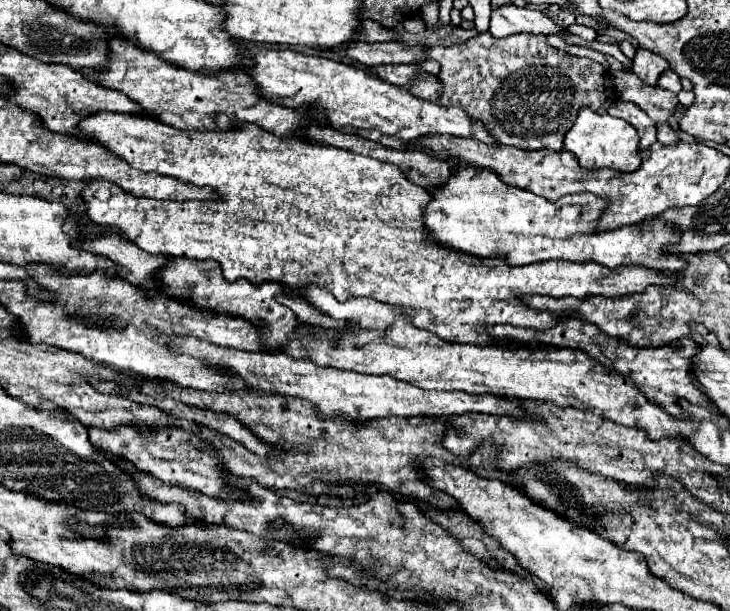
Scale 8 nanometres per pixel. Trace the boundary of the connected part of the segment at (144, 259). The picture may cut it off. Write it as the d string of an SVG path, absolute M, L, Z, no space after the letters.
M117 234L99 236L91 242L87 242L83 248L93 252L93 254L103 254L109 260L113 260L117 272L127 282L131 282L135 286L141 286L141 288L147 288L147 290L157 288L155 272L157 272L157 268L163 266L163 262L165 262L163 256L145 254L133 242L123 240Z

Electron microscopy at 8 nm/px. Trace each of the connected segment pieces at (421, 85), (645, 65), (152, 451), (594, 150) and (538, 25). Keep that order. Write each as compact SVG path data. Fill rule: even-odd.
M437 76L425 78L425 82L413 82L413 86L407 86L407 88L415 98L429 100L433 104L437 104L437 100L441 96L441 80Z
M637 48L637 54L633 58L633 74L637 74L641 78L641 82L649 82L651 86L657 84L659 80L659 74L667 68L667 60L665 58L659 58L657 54L649 52L649 50L643 50L643 48Z
M119 426L115 430L89 428L89 440L97 450L123 456L129 462L133 462L137 470L149 472L155 478L161 478L165 484L193 488L215 498L241 498L239 492L235 494L235 488L225 486L225 482L221 480L223 470L217 466L211 444L201 440L193 432L187 432L181 428L159 428L151 436L141 436L131 426Z
M581 108L579 116L573 124L573 128L565 134L563 150L571 152L579 166L585 170L597 170L597 168L611 168L621 172L633 172L639 168L639 136L637 130L627 124L625 120L613 118L609 114L597 114L591 108Z
M503 6L493 10L490 18L489 31L495 38L529 32L529 34L561 34L567 28L553 22L547 14L533 8L517 8L517 6ZM497 18L497 20L495 20Z

